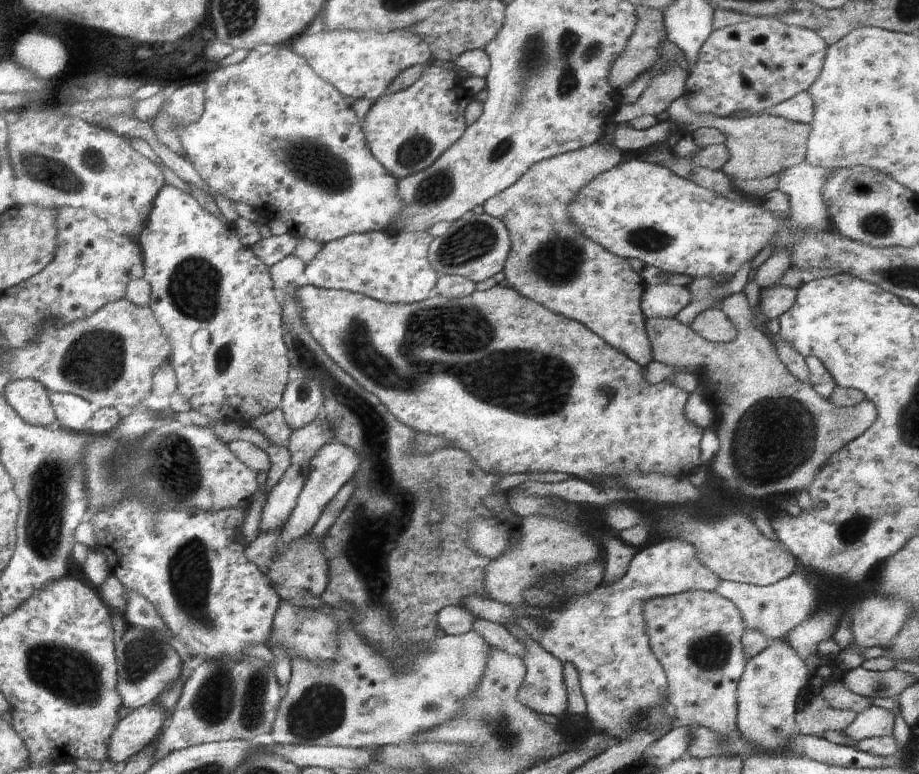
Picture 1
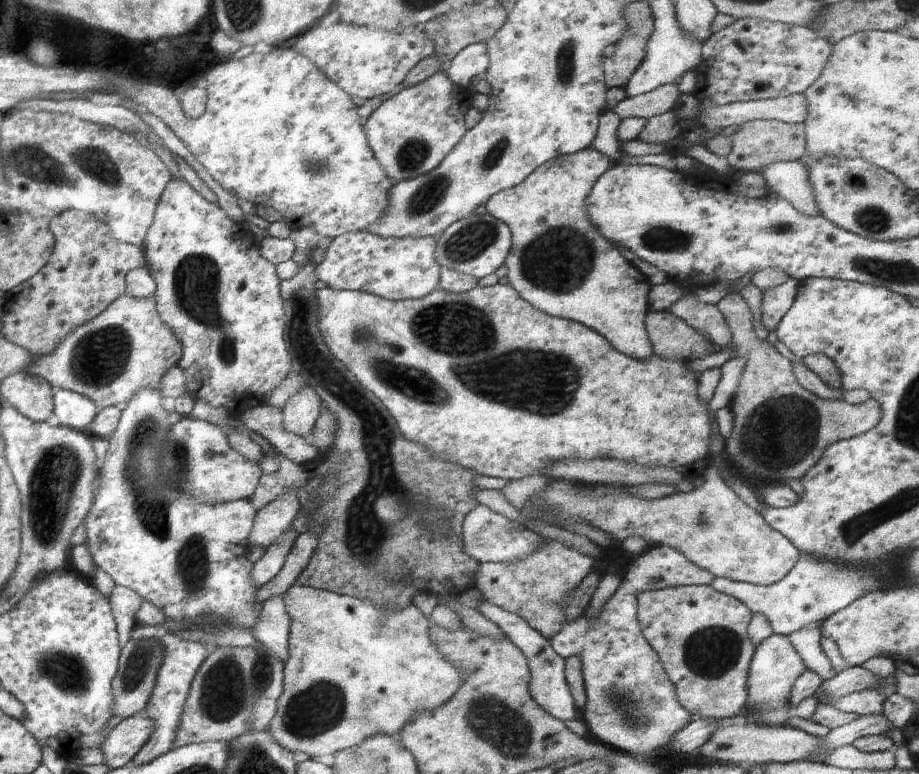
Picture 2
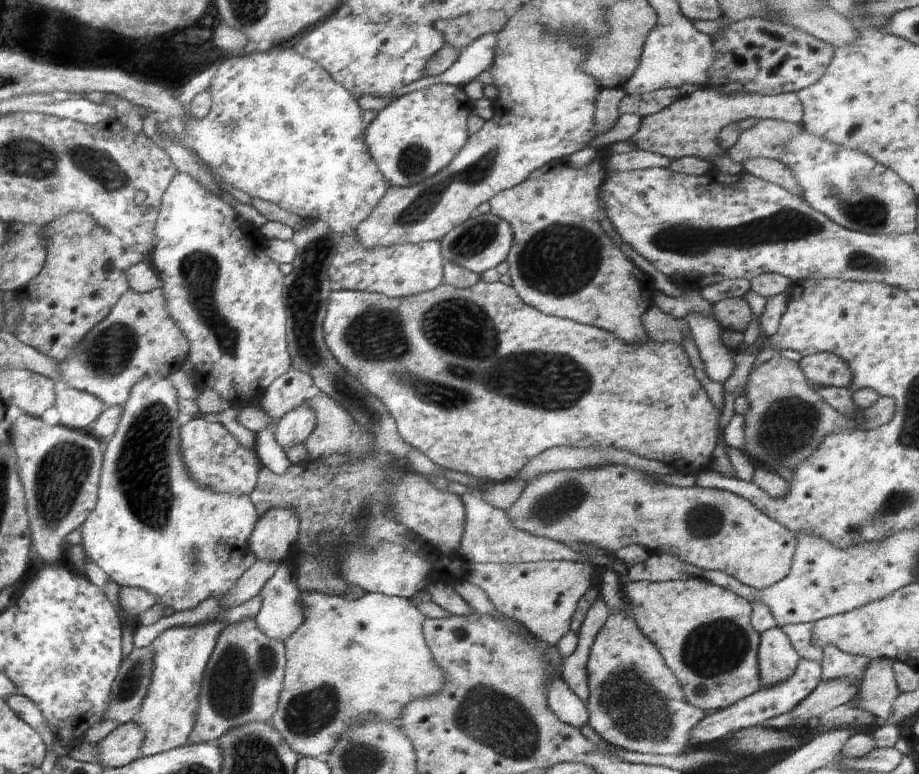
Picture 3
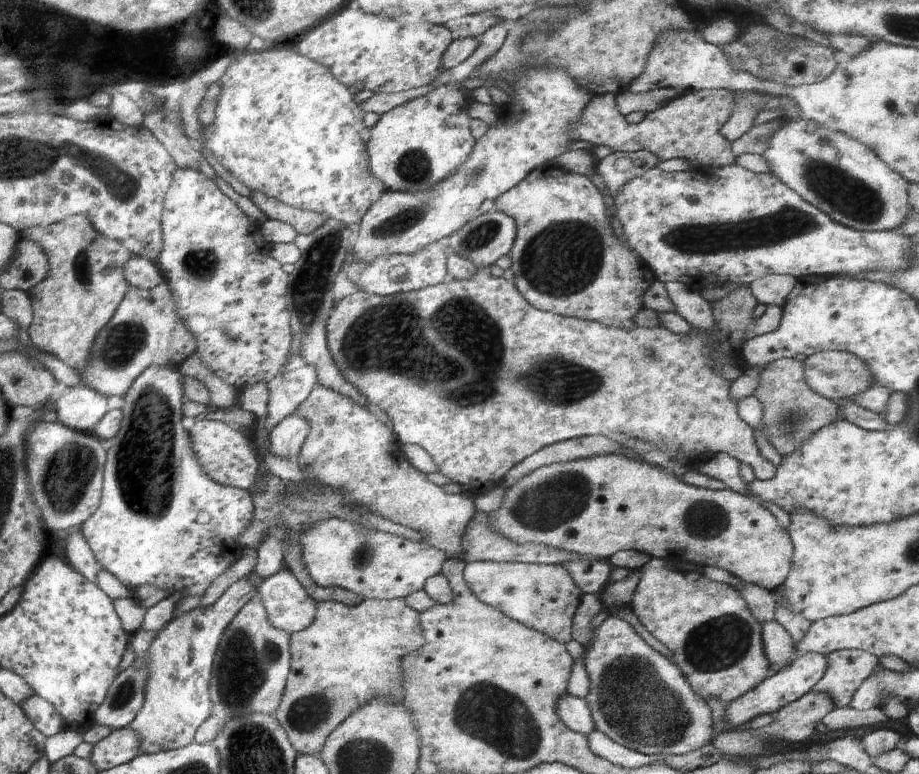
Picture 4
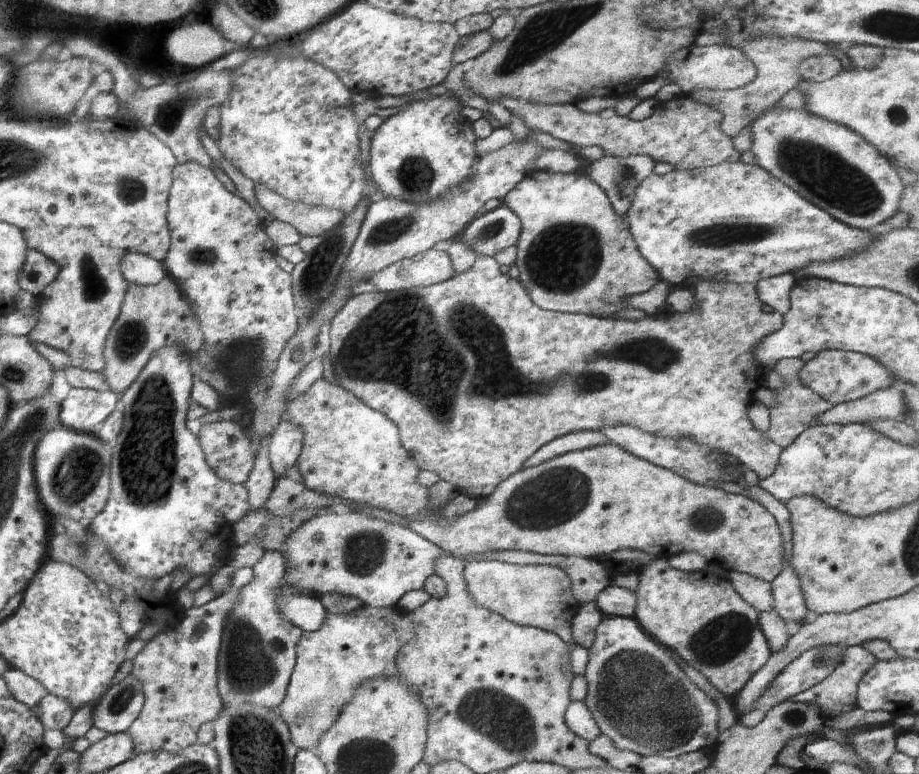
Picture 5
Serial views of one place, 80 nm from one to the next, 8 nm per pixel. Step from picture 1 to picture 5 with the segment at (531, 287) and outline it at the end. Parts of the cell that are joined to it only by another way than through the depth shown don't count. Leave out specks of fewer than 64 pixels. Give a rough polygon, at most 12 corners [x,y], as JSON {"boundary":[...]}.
{"boundary":[[583,172],[502,200],[547,311],[611,318],[658,273]]}

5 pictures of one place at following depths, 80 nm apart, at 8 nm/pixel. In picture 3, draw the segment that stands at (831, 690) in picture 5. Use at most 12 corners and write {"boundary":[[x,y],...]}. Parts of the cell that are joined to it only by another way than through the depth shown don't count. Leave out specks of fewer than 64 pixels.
{"boundary":[[823,648],[821,680],[860,681],[870,659]]}

